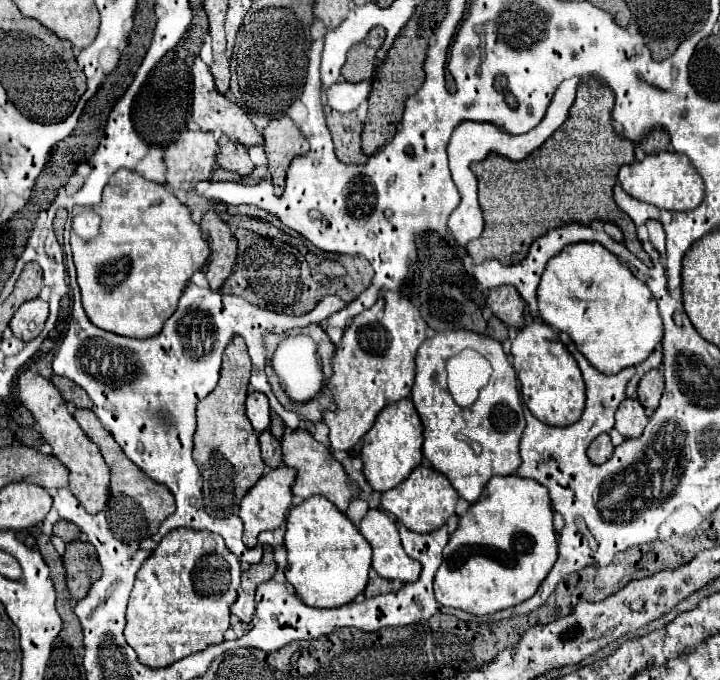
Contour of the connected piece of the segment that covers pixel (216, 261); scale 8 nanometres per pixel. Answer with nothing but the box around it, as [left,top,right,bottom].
[200,211,238,291]

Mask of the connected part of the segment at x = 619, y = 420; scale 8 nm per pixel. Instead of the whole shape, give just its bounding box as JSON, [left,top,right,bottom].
[616,399,648,437]

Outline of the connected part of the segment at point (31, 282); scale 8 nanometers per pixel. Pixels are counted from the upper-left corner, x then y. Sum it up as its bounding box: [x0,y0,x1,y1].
[12,263,42,307]

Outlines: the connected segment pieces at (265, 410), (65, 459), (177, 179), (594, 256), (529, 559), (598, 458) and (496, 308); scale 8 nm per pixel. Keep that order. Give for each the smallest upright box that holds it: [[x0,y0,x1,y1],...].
[[246,393,270,433],[18,371,110,515],[164,131,218,189],[538,243,664,375],[434,475,558,617],[588,433,614,465],[486,285,526,329]]

